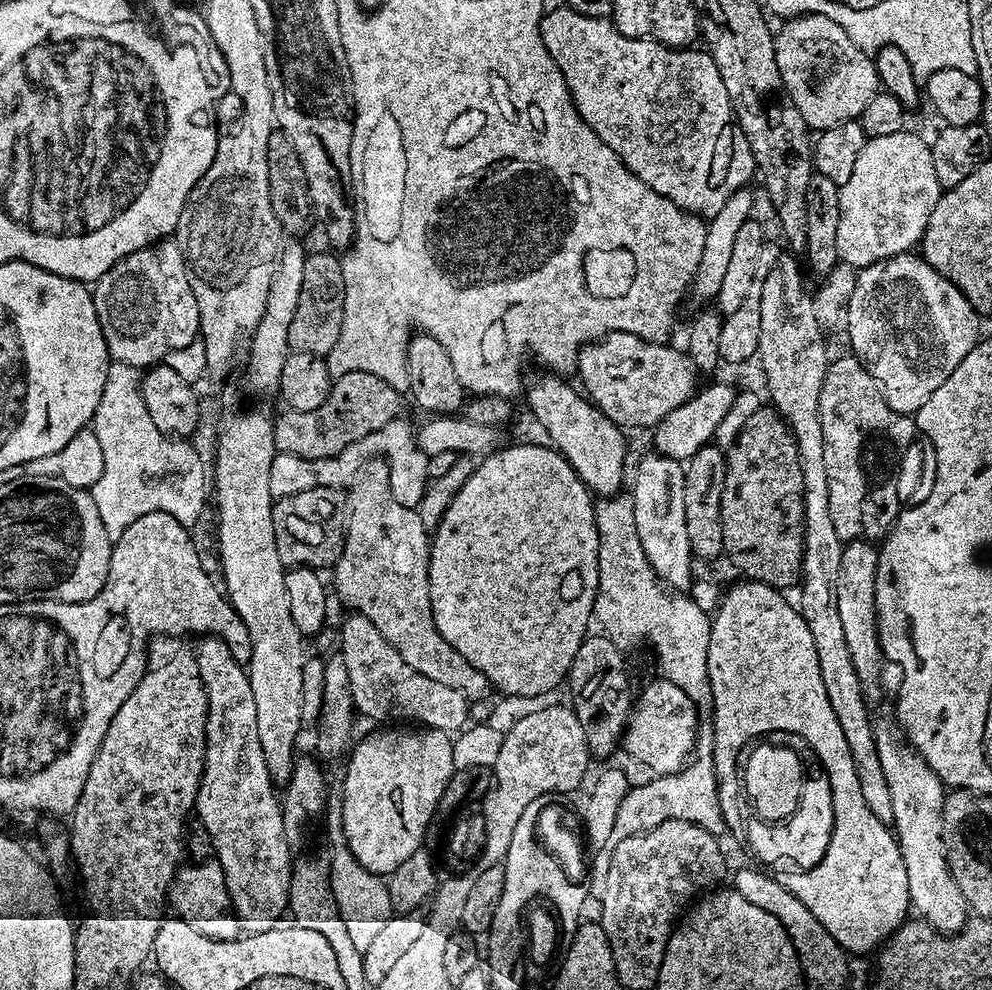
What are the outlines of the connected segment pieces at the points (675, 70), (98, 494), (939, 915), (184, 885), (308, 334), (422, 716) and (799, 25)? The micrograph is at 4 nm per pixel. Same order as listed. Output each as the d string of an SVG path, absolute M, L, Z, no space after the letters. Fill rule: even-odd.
M567 6L556 8L553 12L552 9L545 11L544 17L540 19L540 33L542 42L546 46L550 58L554 58L584 124L590 126L590 130L594 130L594 134L598 134L598 138L602 138L602 142L606 142L606 146L610 146L610 150L614 150L614 154L618 154L622 163L634 175L642 178L642 182L646 182L646 186L650 186L650 190L670 198L670 202L674 202L686 212L695 212L701 218L711 218L718 214L728 198L741 191L747 185L744 183L754 176L756 163L752 157L752 151L740 127L733 123L732 103L726 94L726 86L722 83L722 74L718 74L718 66L714 66L714 58L708 55L707 51L695 52L695 47L692 46L670 48L666 44L659 44L657 40L630 38L622 35L611 19L590 18L586 14L578 14Z
M109 363L102 398L94 417L94 429L102 446L104 465L102 476L90 491L98 506L98 514L102 514L102 522L113 542L134 521L142 518L142 514L151 512L165 512L176 516L184 528L195 529L195 524L204 512L204 503L207 500L209 503L210 500L210 480L207 475L204 477L204 464L200 461L199 454L188 445L187 439L167 436L165 432L158 430L158 426L154 426L140 393L140 377L141 373L129 364Z
M877 719L874 727L878 759L886 774L886 786L890 786L890 802L894 802L894 835L906 862L909 905L917 917L927 920L937 932L955 934L968 923L970 909L962 890L954 882L944 849L942 810L946 785L905 740L895 719Z
M215 858L188 862L179 868L172 885L168 887L167 903L177 917L190 922L202 934L215 940L235 940L241 935L242 924L235 915L229 914L230 901L226 878L222 874L220 861Z
M316 252L305 255L302 266L302 294L298 294L298 307L294 309L294 319L290 322L289 349L293 352L305 352L315 356L327 357L341 343L346 327L344 315L344 271L340 265L341 257L331 256L328 252Z
M348 614L345 618L344 625L340 628L338 655L344 660L346 674L350 678L352 703L356 705L361 717L384 720L380 722L411 722L416 726L437 728L449 734L459 733L469 723L470 701L458 694L458 690L450 690L450 686L442 686L442 682L434 682L426 678L426 674L418 674L414 666L406 666L402 654L398 654L398 650L394 650L394 646L390 646L390 642L382 638L380 631L365 616Z
M822 15L788 18L775 33L776 57L788 96L809 129L836 127L841 121L855 121L866 110L870 98L881 91L875 59L851 40L837 22Z

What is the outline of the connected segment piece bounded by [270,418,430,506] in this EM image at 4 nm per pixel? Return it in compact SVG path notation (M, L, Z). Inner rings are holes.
M397 418L386 422L382 430L374 430L366 434L366 438L358 438L358 442L350 442L346 450L342 450L337 456L330 458L298 458L294 454L277 452L270 466L270 482L272 483L273 497L279 498L298 494L302 490L311 488L339 488L347 489L358 475L358 469L367 464L368 461L382 458L388 466L388 485L390 494L398 502L409 506L418 506L424 497L424 489L430 483L427 474L429 455L417 444L417 437L414 435L414 428L404 421L404 418Z

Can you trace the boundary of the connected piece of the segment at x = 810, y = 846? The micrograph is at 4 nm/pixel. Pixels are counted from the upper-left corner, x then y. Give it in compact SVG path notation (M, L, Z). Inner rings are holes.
M818 762L805 769L798 809L785 821L772 823L752 818L746 828L751 850L766 864L788 860L799 869L813 868L828 849L833 828L833 794L828 772Z

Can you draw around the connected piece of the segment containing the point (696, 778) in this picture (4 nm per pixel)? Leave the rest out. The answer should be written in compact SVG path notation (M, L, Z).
M704 754L697 764L689 763L678 772L671 772L668 776L656 776L649 784L640 784L637 788L636 785L629 787L628 793L618 806L610 833L611 839L618 841L631 836L641 836L667 820L689 820L692 824L702 826L713 836L723 837L728 824L724 821L724 812L720 809L719 798L716 797L716 787L716 769L712 767L712 757L708 754Z

